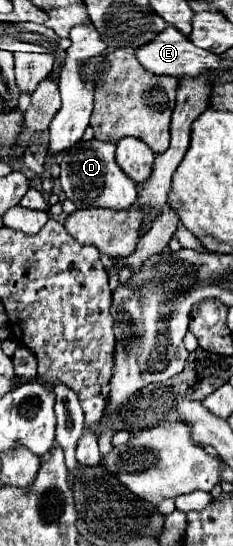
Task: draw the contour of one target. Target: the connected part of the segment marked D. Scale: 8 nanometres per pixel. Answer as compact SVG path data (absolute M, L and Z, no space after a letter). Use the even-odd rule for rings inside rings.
M97 139L91 141L79 141L71 151L63 153L61 159L61 187L77 207L109 207L109 209L127 209L137 201L137 187L123 175L119 165L115 163L115 143L97 143Z

